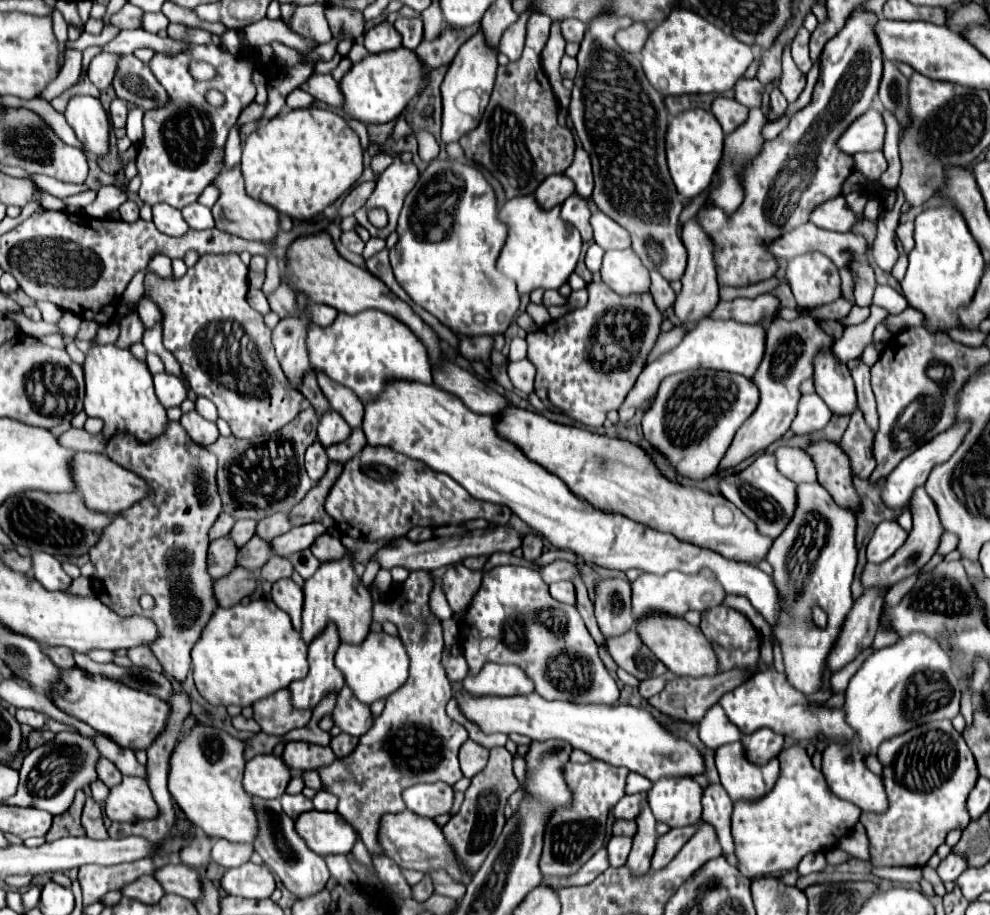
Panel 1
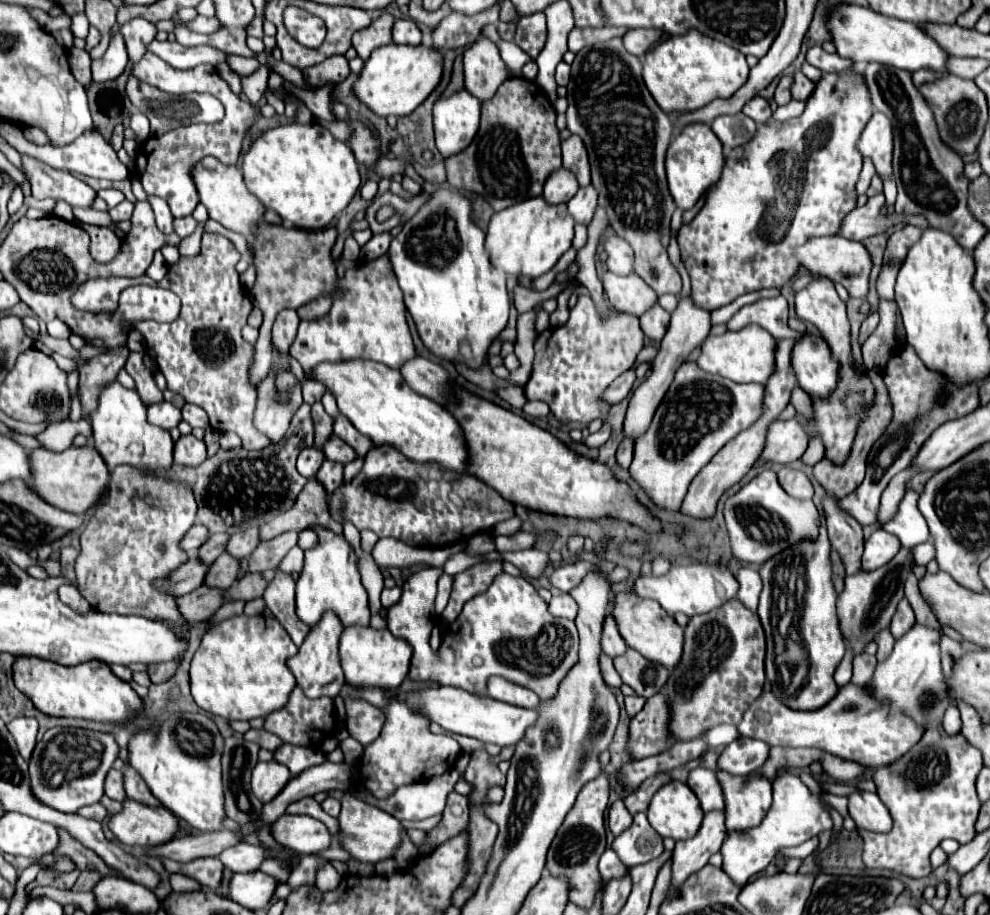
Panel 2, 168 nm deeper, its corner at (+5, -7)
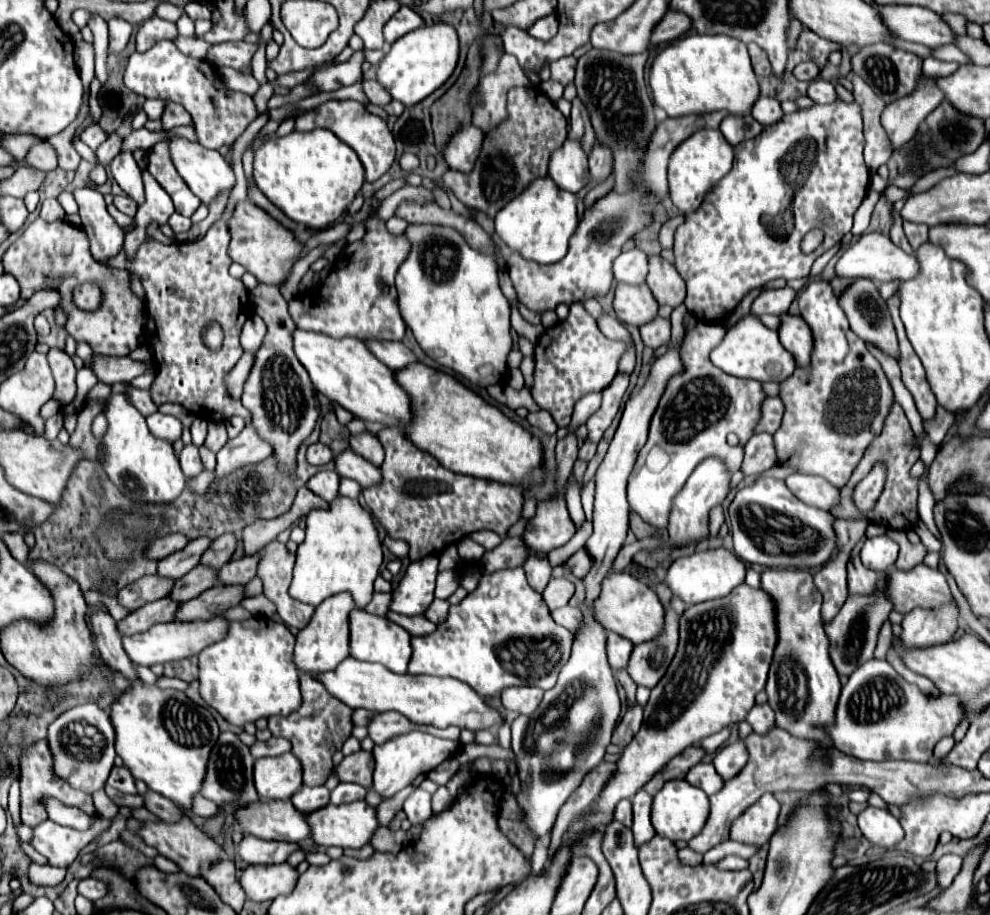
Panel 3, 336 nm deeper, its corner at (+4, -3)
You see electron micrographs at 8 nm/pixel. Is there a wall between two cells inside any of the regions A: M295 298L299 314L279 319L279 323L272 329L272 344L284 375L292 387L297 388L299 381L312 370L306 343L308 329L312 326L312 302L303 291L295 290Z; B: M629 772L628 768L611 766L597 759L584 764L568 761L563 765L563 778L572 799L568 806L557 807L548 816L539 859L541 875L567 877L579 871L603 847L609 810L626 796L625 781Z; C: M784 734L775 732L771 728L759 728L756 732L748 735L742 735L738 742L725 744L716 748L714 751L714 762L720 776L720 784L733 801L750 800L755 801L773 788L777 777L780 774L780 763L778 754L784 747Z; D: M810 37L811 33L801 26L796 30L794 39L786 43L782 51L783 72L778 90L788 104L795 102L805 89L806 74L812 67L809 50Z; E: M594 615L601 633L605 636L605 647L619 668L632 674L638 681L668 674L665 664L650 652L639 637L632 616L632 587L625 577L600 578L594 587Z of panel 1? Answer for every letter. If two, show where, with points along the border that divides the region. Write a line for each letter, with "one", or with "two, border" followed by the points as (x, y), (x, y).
A: one
B: one
C: two, border (740, 738), (746, 755), (755, 763), (762, 764), (768, 759), (777, 757)
D: two, border (791, 42), (792, 60), (796, 67), (805, 75)
E: two, border (634, 625), (621, 634), (613, 635), (606, 639)

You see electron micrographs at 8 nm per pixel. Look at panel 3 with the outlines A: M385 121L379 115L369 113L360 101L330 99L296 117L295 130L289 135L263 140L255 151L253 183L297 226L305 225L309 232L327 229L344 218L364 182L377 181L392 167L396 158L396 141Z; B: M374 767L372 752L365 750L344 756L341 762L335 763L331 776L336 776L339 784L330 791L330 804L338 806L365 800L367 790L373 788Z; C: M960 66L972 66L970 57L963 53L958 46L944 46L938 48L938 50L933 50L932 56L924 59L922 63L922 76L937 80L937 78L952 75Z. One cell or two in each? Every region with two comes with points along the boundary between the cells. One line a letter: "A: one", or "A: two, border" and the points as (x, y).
A: two, border (294, 130), (305, 131), (318, 127), (330, 130), (356, 154), (363, 167), (366, 181)
B: two, border (339, 782), (356, 782), (366, 790)
C: two, border (932, 56), (944, 61), (954, 61), (960, 65)

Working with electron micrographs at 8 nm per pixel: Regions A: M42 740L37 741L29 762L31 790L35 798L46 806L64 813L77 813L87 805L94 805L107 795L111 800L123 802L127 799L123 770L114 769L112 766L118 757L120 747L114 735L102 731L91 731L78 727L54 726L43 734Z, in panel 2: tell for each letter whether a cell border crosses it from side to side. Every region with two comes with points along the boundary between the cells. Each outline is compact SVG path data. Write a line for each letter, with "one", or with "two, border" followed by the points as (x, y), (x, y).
A: two, border (112, 767), (104, 779), (105, 794)

